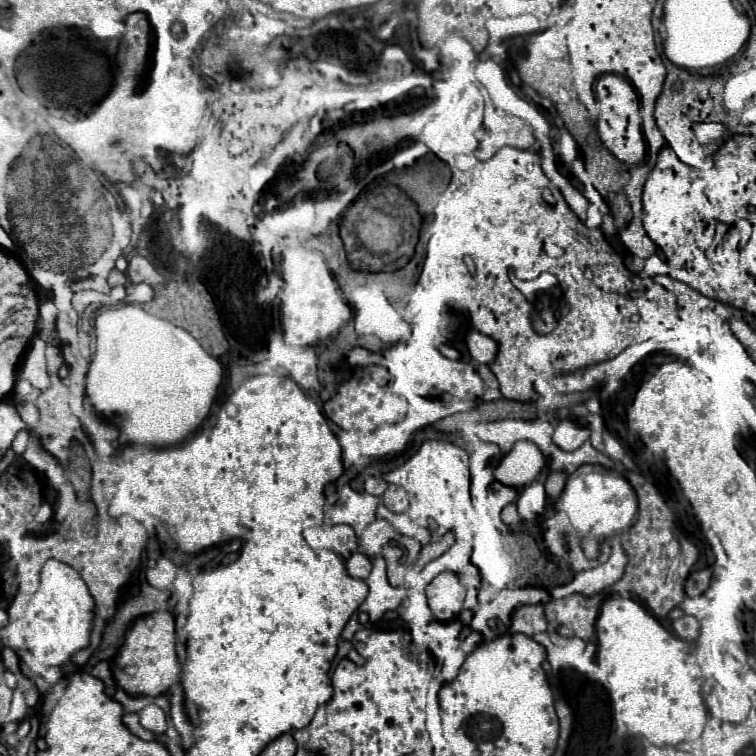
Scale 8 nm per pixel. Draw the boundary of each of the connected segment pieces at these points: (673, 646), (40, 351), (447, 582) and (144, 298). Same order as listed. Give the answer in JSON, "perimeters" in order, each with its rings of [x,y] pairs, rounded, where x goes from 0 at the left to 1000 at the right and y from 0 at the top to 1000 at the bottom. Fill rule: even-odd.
{"perimeters":[[[[811,791],[795,802],[787,836],[787,878],[790,899],[806,915],[811,934],[811,952],[816,971],[848,971],[866,987],[896,987],[906,979],[922,979],[935,955],[935,937],[930,929],[930,892],[919,873],[919,849],[901,847],[880,833],[843,794]]],[[[44,447],[38,458],[38,468],[28,484],[28,497],[44,508],[44,513],[62,513],[65,497],[60,489],[60,452],[54,447]]],[[[586,757],[565,775],[565,794],[575,817],[583,810],[610,812],[615,778],[607,772],[607,765],[599,757]]],[[[176,376],[173,386],[163,399],[197,399],[202,394],[202,381],[197,376]]]]}

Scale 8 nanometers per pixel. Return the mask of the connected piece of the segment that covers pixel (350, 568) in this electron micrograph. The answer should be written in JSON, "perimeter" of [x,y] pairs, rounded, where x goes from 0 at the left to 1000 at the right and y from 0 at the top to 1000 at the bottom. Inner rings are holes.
{"perimeter":[[[470,730],[470,733],[464,733],[464,735],[459,738],[456,751],[459,751],[459,757],[462,757],[467,765],[483,767],[483,765],[488,762],[488,757],[491,757],[491,738],[483,735],[480,730]]]}

